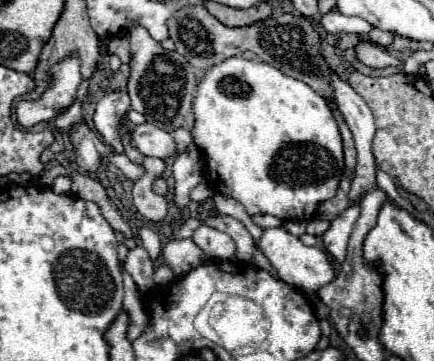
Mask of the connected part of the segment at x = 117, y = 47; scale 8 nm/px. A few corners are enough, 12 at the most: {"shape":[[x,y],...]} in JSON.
{"shape":[[123,35],[107,41],[109,53],[123,63],[131,61],[129,43]]}

